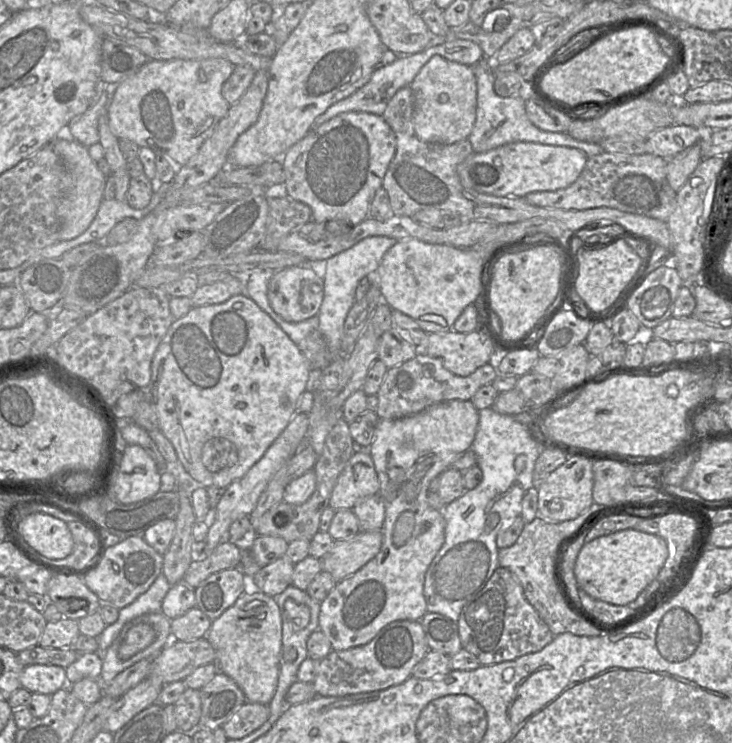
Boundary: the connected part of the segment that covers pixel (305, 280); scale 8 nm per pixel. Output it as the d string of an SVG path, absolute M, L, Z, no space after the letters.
M317 265L291 266L274 272L268 283L267 296L271 308L283 320L291 323L302 322L319 312L324 296L324 283Z

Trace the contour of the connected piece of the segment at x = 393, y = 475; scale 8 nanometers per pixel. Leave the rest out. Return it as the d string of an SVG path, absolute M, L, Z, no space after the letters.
M470 400L441 402L403 418L379 419L368 451L379 478L379 495L385 505L382 545L373 559L354 574L337 582L321 601L318 630L329 639L332 650L364 645L389 623L397 620L419 621L428 612L423 594L425 573L444 543L446 527L443 511L429 505L429 484L471 448L478 423L479 411Z

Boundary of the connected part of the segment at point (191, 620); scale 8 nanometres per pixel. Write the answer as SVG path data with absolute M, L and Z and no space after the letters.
M196 606L170 622L171 638L176 641L206 637L212 624L212 620Z

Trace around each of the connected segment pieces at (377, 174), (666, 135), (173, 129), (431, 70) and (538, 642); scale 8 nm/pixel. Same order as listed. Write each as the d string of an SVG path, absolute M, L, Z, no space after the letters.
M367 112L341 113L312 128L283 154L282 191L292 199L308 205L313 222L345 219L354 227L369 217L369 206L375 192L382 187L395 150L395 135L381 115Z
M685 125L660 129L646 140L646 153L671 159L678 153L695 145L703 138L703 132Z
M222 58L202 60L149 60L134 75L121 81L107 107L109 128L118 139L127 139L139 147L149 148L155 154L168 158L175 166L186 164L212 135L224 118L230 104L222 95L222 87L235 65Z
M435 55L424 64L409 86L413 93L413 129L419 140L450 145L468 139L476 121L474 67Z
M500 566L484 588L468 600L457 625L462 648L476 656L481 665L510 661L540 651L554 638L547 624L525 598L517 578L509 569Z

